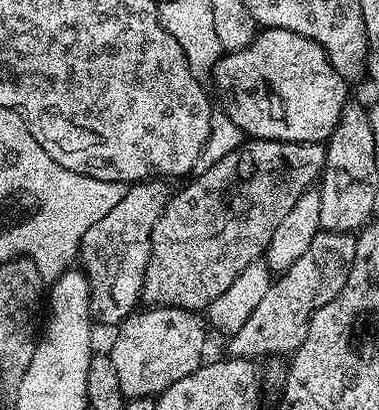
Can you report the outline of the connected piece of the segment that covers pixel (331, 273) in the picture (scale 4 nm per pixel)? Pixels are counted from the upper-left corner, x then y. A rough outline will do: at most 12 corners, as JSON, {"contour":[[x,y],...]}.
{"contour":[[321,230],[227,354],[282,357],[342,293],[355,234]]}

